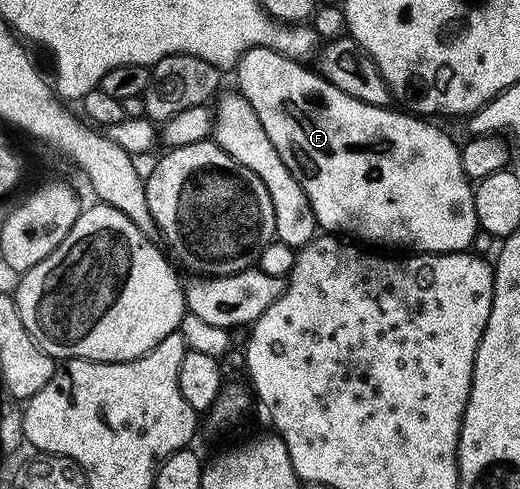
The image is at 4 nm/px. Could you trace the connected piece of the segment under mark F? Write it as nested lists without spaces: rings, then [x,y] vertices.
[[[263,45],[250,49],[244,57],[239,58],[237,70],[239,69],[238,92],[243,94],[245,99],[257,111],[257,119],[261,119],[261,127],[265,135],[269,135],[269,143],[281,155],[281,163],[289,167],[291,174],[301,185],[301,191],[309,199],[309,207],[313,211],[318,228],[323,231],[334,231],[339,235],[350,235],[352,238],[363,241],[376,241],[379,245],[400,245],[400,250],[414,251],[416,254],[421,253],[462,253],[470,250],[475,241],[475,233],[480,232],[477,211],[475,210],[475,190],[473,188],[472,178],[468,177],[465,167],[463,166],[463,154],[460,146],[455,146],[455,141],[443,129],[438,129],[438,124],[432,123],[427,119],[420,119],[407,111],[400,111],[395,107],[386,105],[370,105],[353,95],[345,95],[333,83],[329,83],[318,72],[310,73],[306,64],[299,64],[290,61],[275,49],[267,49]]]

